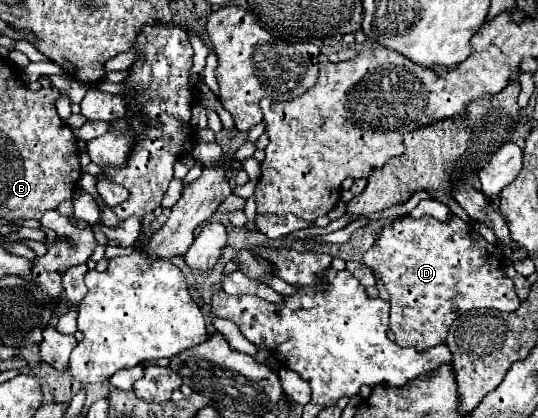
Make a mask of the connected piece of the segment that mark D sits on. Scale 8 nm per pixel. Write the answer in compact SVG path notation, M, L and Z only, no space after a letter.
M401 216L391 226L383 228L375 246L371 246L363 254L363 262L375 274L375 278L383 282L391 296L389 328L395 332L395 342L399 346L413 346L421 352L431 346L443 344L453 320L471 308L495 308L501 312L513 312L521 304L515 294L513 282L499 270L505 262L503 248L497 244L489 244L473 226L465 224L457 216L447 224L441 224L429 216L419 220L415 220L413 216Z

